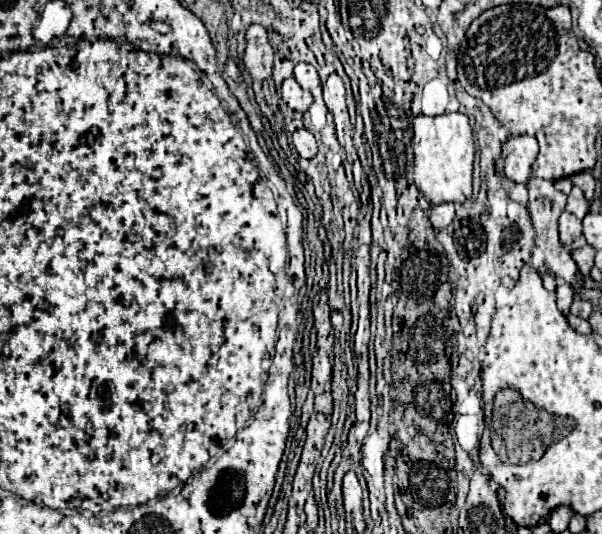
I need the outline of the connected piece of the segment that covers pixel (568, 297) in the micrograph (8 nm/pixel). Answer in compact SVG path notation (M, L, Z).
M558 285L556 287L556 297L558 297L558 309L568 315L570 311L570 305L572 305L572 299L574 299L574 291L570 285Z

